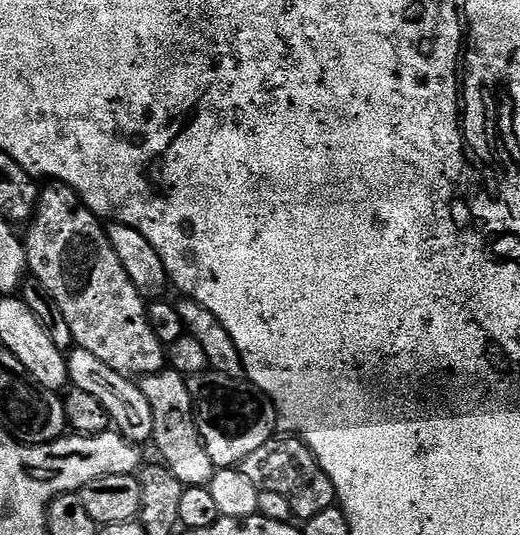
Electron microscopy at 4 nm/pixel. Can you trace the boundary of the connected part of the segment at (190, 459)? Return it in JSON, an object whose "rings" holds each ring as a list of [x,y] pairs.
{"rings":[[[165,367],[159,373],[139,378],[138,384],[142,395],[150,403],[154,415],[152,441],[160,452],[159,460],[184,486],[202,485],[207,487],[215,475],[217,467],[206,453],[204,440],[200,438],[200,426],[197,414],[192,414],[192,393],[188,390],[189,378],[184,374]]]}

